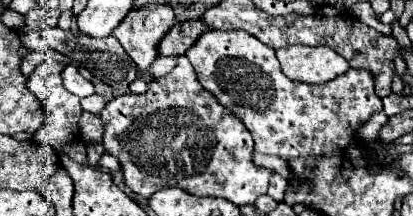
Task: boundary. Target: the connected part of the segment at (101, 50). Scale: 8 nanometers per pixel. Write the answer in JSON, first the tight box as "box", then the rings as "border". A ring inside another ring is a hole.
{"box":[21,27,139,93],"border":[[[49,27],[45,31],[41,31],[41,35],[29,35],[27,29],[21,31],[23,37],[23,45],[27,45],[27,49],[33,51],[57,51],[61,55],[65,55],[69,59],[69,63],[81,65],[85,69],[91,71],[91,75],[107,85],[111,85],[117,91],[127,93],[129,83],[139,75],[137,65],[131,61],[131,57],[125,53],[125,49],[119,45],[119,41],[115,37],[105,37],[105,39],[95,39],[95,37],[87,37],[85,33],[77,33],[73,29],[59,29],[59,27]]]}

